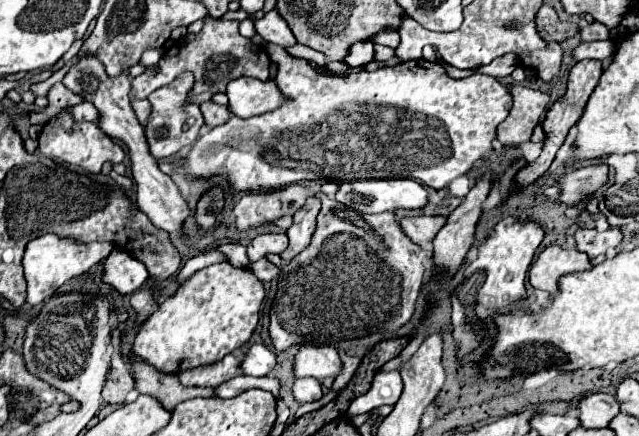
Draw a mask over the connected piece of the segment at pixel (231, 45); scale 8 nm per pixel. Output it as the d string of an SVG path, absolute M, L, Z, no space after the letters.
M204 18L204 26L198 34L188 34L180 38L164 56L162 60L164 66L156 72L144 72L136 78L132 78L132 90L136 98L146 98L150 90L156 90L158 84L172 82L174 76L182 72L192 72L196 78L194 90L190 94L192 100L202 104L204 100L210 100L212 94L224 92L226 84L232 78L238 76L254 76L258 80L268 80L268 54L262 46L256 46L252 40L240 36L238 32L238 20L218 20L218 18Z

